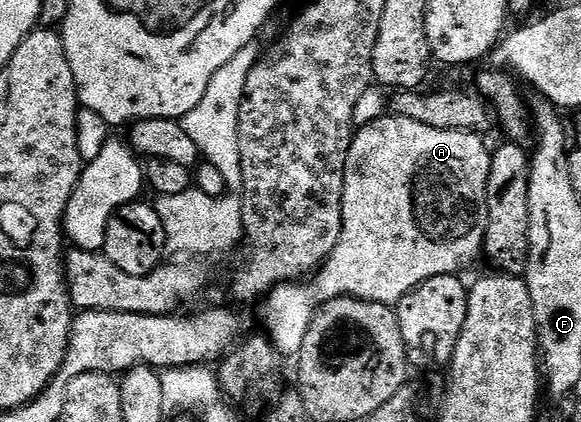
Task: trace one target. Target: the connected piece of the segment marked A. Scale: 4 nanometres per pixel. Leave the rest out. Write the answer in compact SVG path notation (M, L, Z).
M390 114L356 131L351 137L345 166L343 229L337 246L333 246L333 254L306 282L279 284L262 301L265 332L280 357L298 357L315 313L330 300L352 296L365 302L395 306L405 294L421 286L421 282L462 273L462 268L469 267L481 256L491 217L487 191L492 149L486 148L483 140L482 135L473 132L433 130L433 126L413 122L413 118Z

